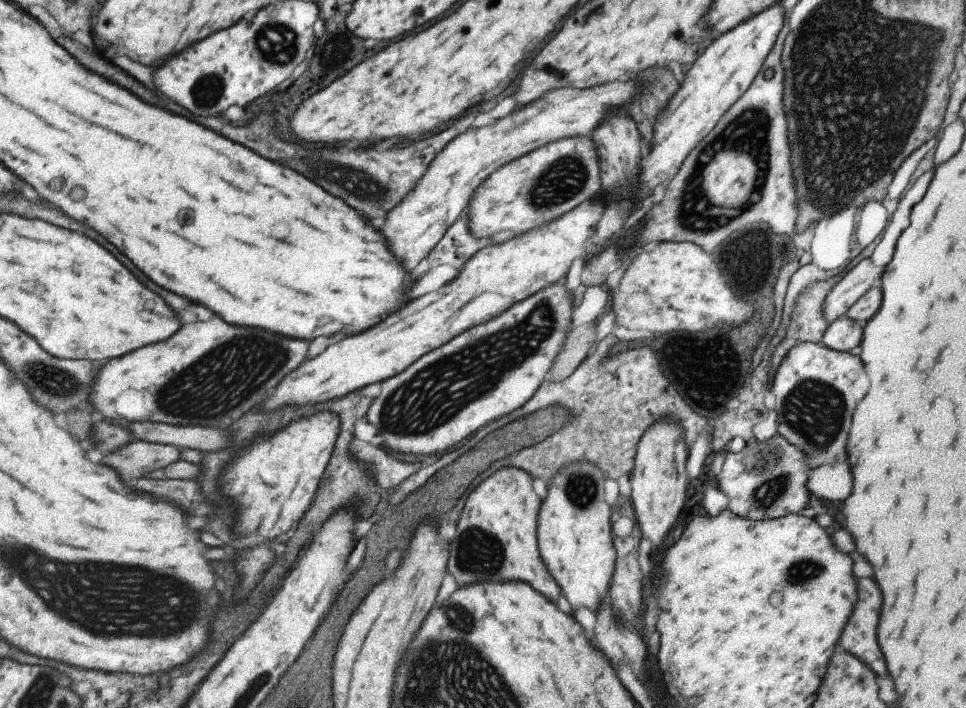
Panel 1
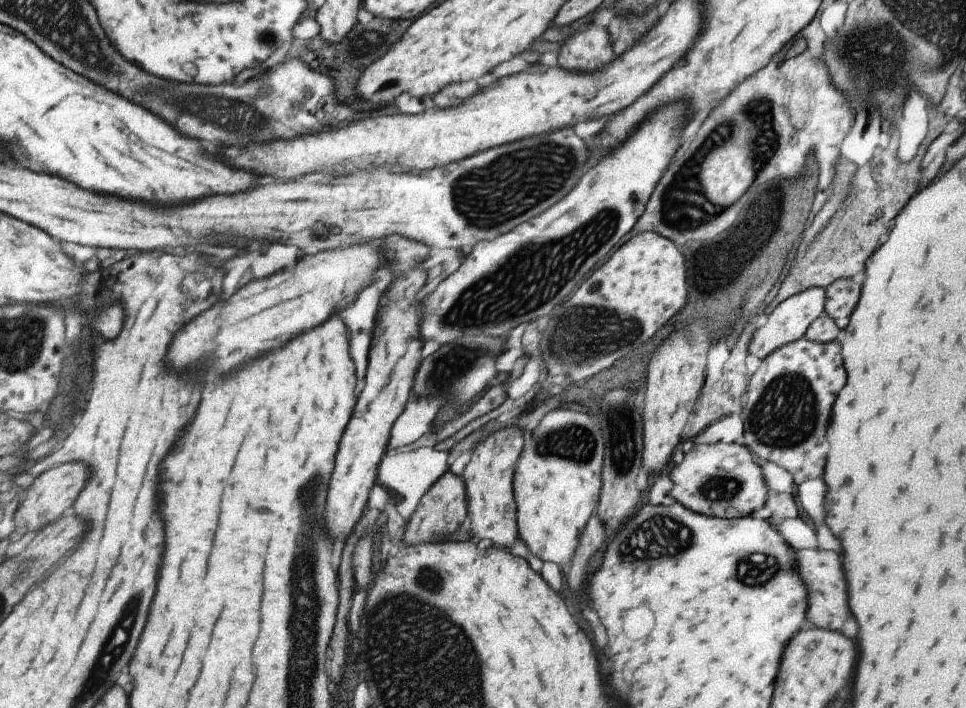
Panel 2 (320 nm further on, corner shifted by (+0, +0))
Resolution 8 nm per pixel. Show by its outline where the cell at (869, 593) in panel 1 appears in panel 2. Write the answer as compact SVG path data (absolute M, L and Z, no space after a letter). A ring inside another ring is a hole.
M799 549L796 551L796 558L797 573L807 590L807 608L805 608L807 622L820 629L839 630L841 622L849 618L849 608L847 608L845 582L837 554L823 549Z

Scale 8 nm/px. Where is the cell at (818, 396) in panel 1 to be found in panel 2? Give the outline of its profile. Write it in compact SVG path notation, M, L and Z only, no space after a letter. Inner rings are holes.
M801 337L776 348L761 359L759 367L749 377L746 392L741 398L737 416L742 424L743 446L762 461L768 460L784 468L791 474L792 482L796 485L807 479L819 478L823 472L823 462L827 454L825 426L831 404L845 384L845 370L841 364L839 346L836 338L826 343L818 343Z

